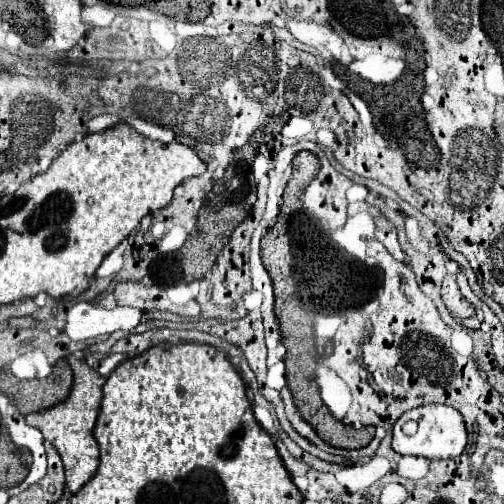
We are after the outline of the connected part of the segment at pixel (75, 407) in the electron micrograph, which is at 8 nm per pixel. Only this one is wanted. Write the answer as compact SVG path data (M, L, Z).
M67 356L67 362L69 362L69 366L73 370L73 378L75 378L67 400L63 400L55 408L47 408L43 412L25 416L25 422L33 428L39 428L43 438L49 440L57 448L57 452L63 460L63 466L65 466L65 486L75 494L95 474L95 470L99 466L99 446L93 438L93 426L99 416L99 402L101 402L105 378L97 370L87 366L85 360Z

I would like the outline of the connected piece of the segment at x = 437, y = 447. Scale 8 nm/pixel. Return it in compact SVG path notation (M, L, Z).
M427 404L417 406L405 412L393 426L393 450L397 454L411 454L423 458L455 458L465 450L467 444L467 430L463 416L443 404Z

